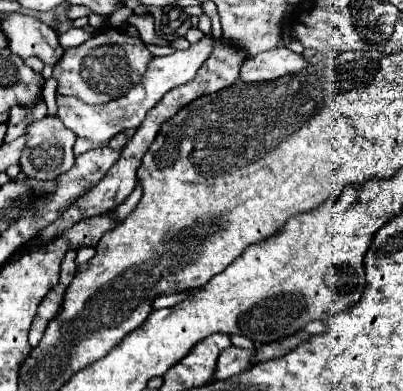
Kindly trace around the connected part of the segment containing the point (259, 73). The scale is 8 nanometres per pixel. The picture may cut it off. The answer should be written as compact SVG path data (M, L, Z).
M277 46L275 50L257 54L257 58L249 58L249 62L243 62L241 80L245 80L245 82L275 80L285 74L301 72L307 66L309 66L309 62L301 54L297 54L285 46Z

